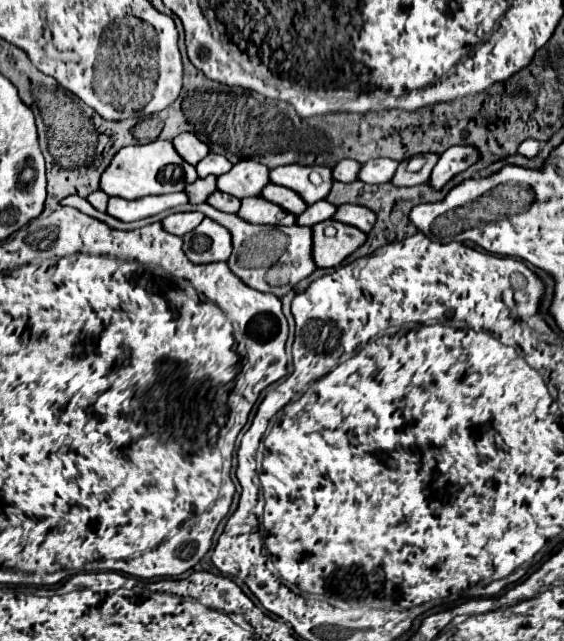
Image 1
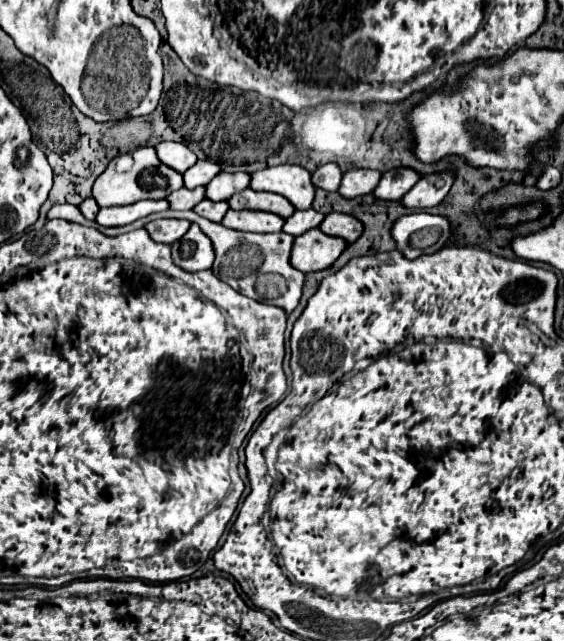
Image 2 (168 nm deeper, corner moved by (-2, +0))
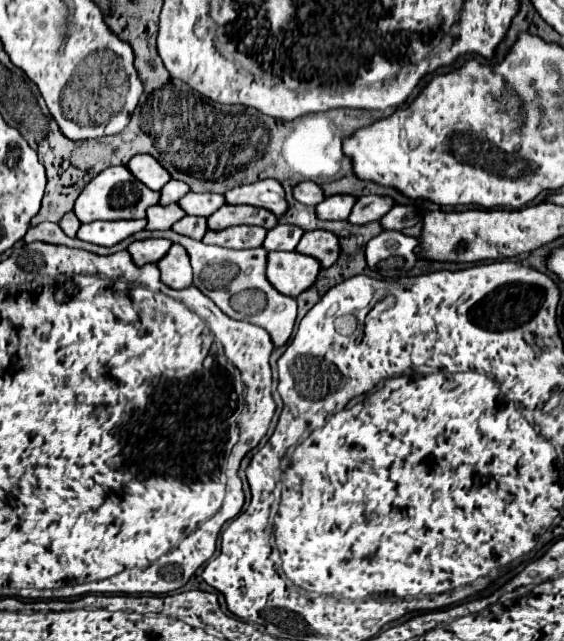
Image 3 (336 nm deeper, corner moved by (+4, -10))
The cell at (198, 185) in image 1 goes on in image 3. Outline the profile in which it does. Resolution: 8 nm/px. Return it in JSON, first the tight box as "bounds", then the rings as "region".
{"bounds":[146,203,186,231],"region":[[[170,203],[170,205],[154,205],[154,207],[148,207],[146,211],[146,229],[154,231],[154,229],[160,229],[160,231],[166,231],[170,229],[176,221],[180,221],[186,213],[178,207],[178,203]]]}

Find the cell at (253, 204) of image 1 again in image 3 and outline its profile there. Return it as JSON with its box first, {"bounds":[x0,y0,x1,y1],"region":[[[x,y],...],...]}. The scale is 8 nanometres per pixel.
{"bounds":[202,225,266,249],"region":[[[236,225],[222,231],[206,231],[202,243],[228,247],[228,249],[252,249],[252,247],[260,247],[264,237],[266,237],[264,227]]]}

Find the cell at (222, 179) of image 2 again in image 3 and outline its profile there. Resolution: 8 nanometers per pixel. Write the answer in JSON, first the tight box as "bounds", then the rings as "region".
{"bounds":[178,193,224,217],"region":[[[186,193],[182,199],[178,199],[178,205],[186,215],[208,217],[224,205],[224,197],[216,193]]]}

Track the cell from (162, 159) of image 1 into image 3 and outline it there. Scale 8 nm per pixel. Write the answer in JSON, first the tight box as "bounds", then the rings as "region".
{"bounds":[74,165,158,223],"region":[[[120,165],[120,167],[108,167],[100,175],[96,175],[78,195],[74,203],[74,213],[82,223],[92,223],[92,221],[120,221],[120,219],[144,219],[146,209],[150,205],[158,203],[158,191],[148,189],[140,181],[136,181],[130,171]]]}

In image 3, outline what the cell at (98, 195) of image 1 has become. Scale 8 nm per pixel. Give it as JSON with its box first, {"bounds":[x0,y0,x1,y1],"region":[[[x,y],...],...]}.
{"bounds":[58,211,80,237],"region":[[[70,211],[70,213],[66,213],[66,215],[60,219],[58,225],[62,227],[62,231],[64,231],[68,237],[74,237],[76,231],[78,231],[78,227],[80,227],[80,221],[78,221],[78,219],[74,217],[74,213]]]}

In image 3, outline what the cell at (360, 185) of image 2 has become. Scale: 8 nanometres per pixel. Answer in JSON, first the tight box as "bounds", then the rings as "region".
{"bounds":[316,195,356,221],"region":[[[332,195],[316,205],[316,215],[322,221],[344,221],[348,219],[356,199],[350,195]]]}

